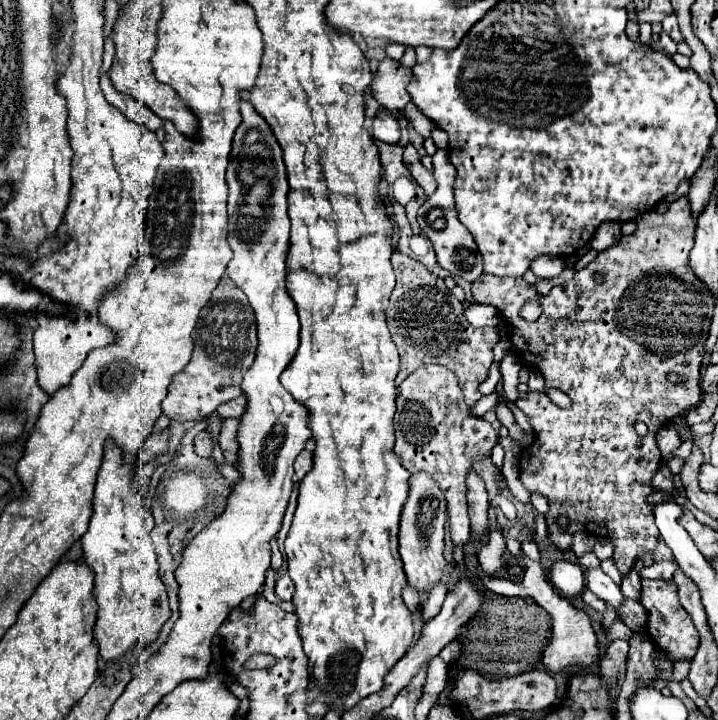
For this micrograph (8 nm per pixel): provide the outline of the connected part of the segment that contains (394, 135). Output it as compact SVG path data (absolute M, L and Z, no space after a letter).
M389 111L377 113L373 119L373 139L395 145L399 143L399 137L401 137L401 129L397 119Z

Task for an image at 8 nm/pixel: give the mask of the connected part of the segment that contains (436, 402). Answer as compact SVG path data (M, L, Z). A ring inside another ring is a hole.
M441 365L419 367L401 383L393 425L395 455L399 455L401 465L409 473L425 471L437 481L447 501L453 543L465 545L469 541L465 477L471 471L473 461L489 457L489 451L499 441L497 431L485 419L469 413L469 407L463 403L463 391L457 385L457 377Z

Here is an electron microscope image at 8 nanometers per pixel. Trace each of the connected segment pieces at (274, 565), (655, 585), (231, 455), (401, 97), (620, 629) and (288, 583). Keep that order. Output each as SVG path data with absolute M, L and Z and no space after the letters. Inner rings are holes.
M276 534L275 537L273 537L273 539L271 540L271 543L270 543L271 552L272 552L270 567L275 571L277 571L283 563L283 556L279 550L277 538L278 538L278 534Z
M643 579L641 581L641 605L647 611L647 627L645 633L653 641L653 645L661 651L667 653L667 657L677 663L677 661L691 661L693 655L697 653L699 647L699 635L697 629L693 627L693 621L689 619L687 611L681 607L677 599L677 587L675 583L665 583L665 581L651 581Z
M223 419L221 423L221 433L219 433L219 447L223 451L223 457L227 463L235 465L237 463L237 427L239 419Z
M385 57L371 81L371 95L389 111L401 111L409 101L407 83L411 81L411 69L401 67L401 63Z
M615 619L613 625L609 627L605 639L607 639L607 641L615 641L615 639L625 639L625 641L629 641L629 639L631 639L631 629L629 629L621 619Z
M283 575L283 577L279 577L279 579L275 581L275 593L277 593L279 599L289 601L289 599L293 597L293 591L295 591L293 581L291 581L287 575Z

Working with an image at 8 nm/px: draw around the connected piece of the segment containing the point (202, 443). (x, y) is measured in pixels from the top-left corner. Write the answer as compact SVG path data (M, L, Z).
M201 431L197 433L195 441L193 441L193 447L195 447L195 453L199 457L211 457L211 439L209 439L209 433L207 431Z

